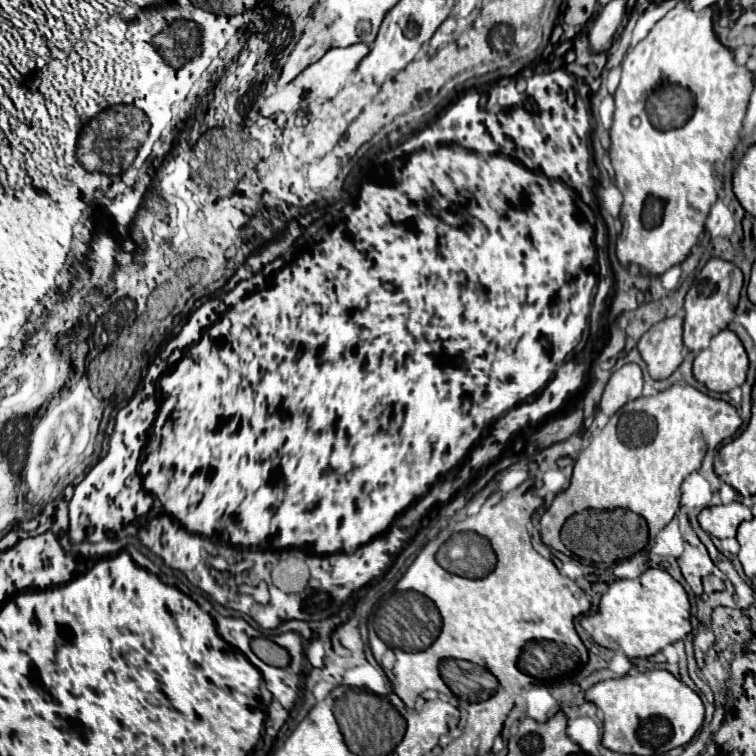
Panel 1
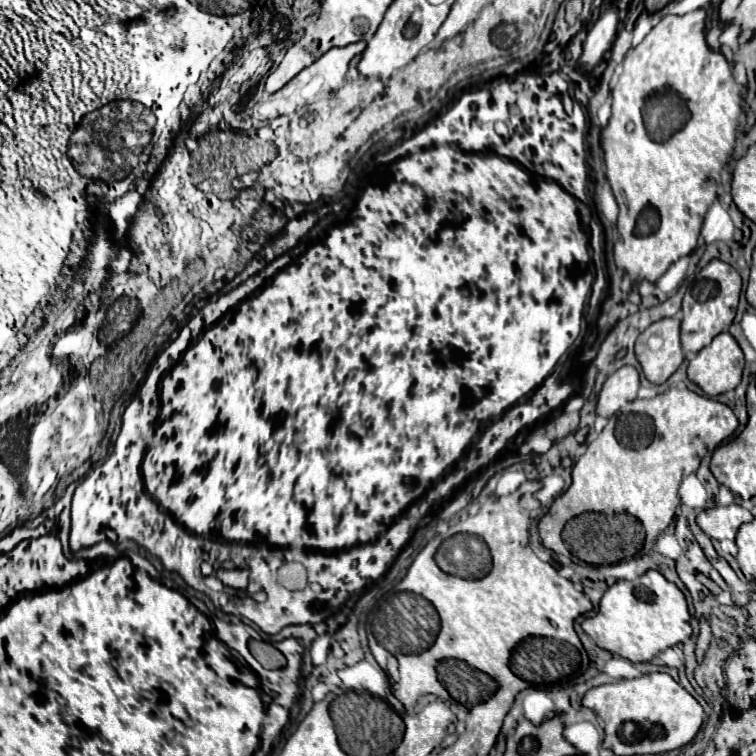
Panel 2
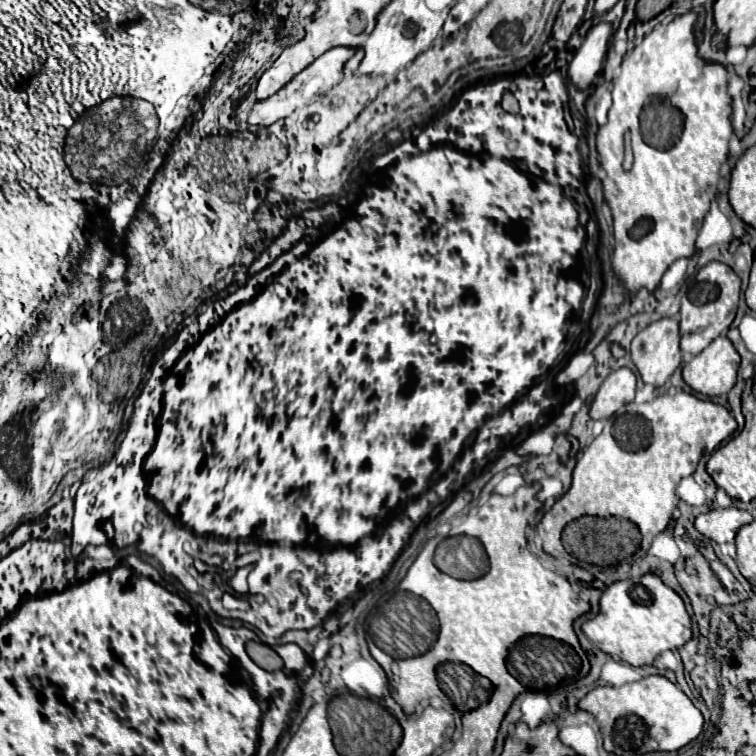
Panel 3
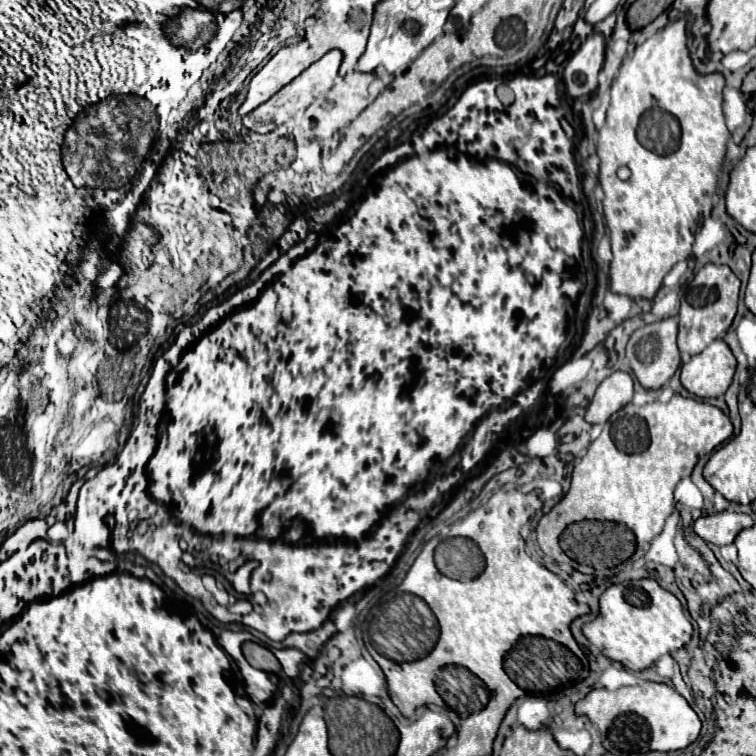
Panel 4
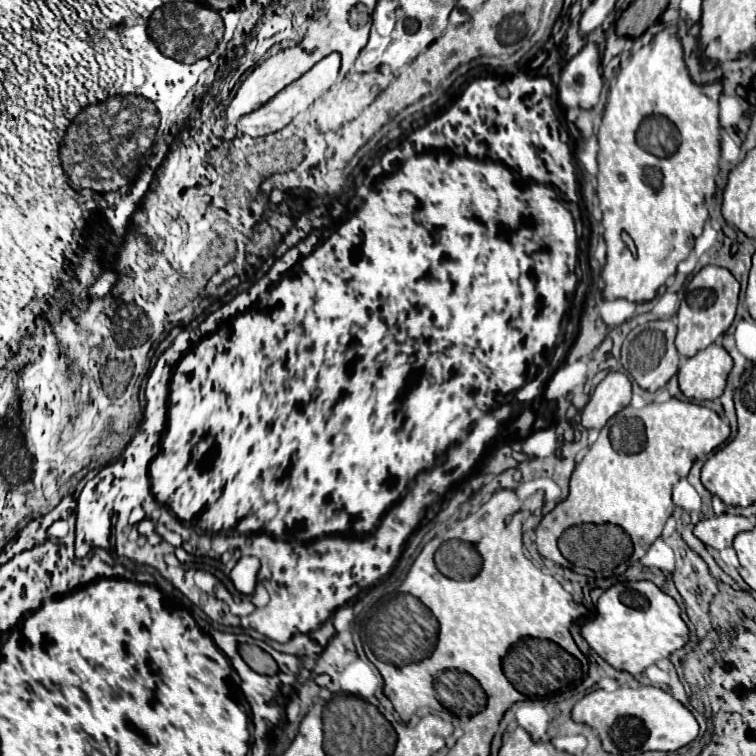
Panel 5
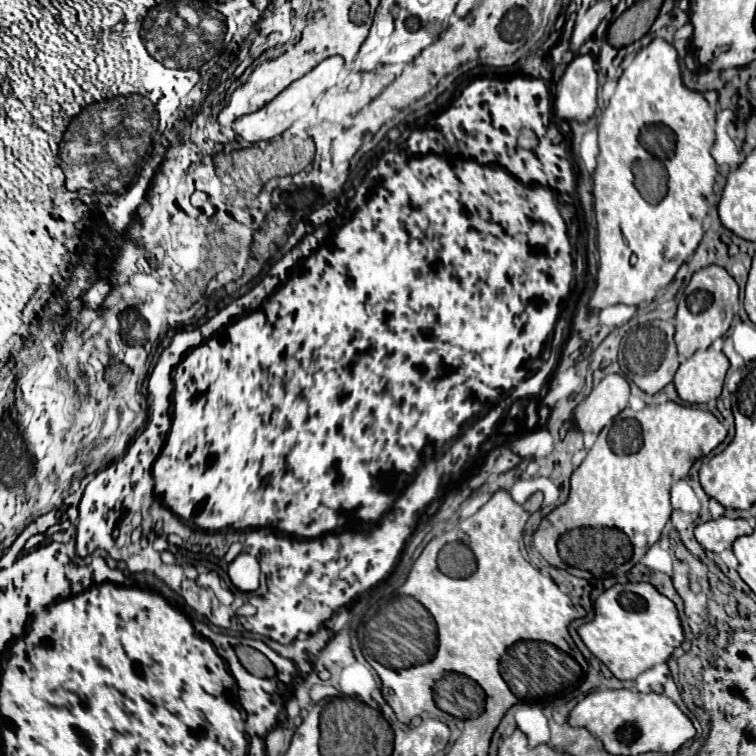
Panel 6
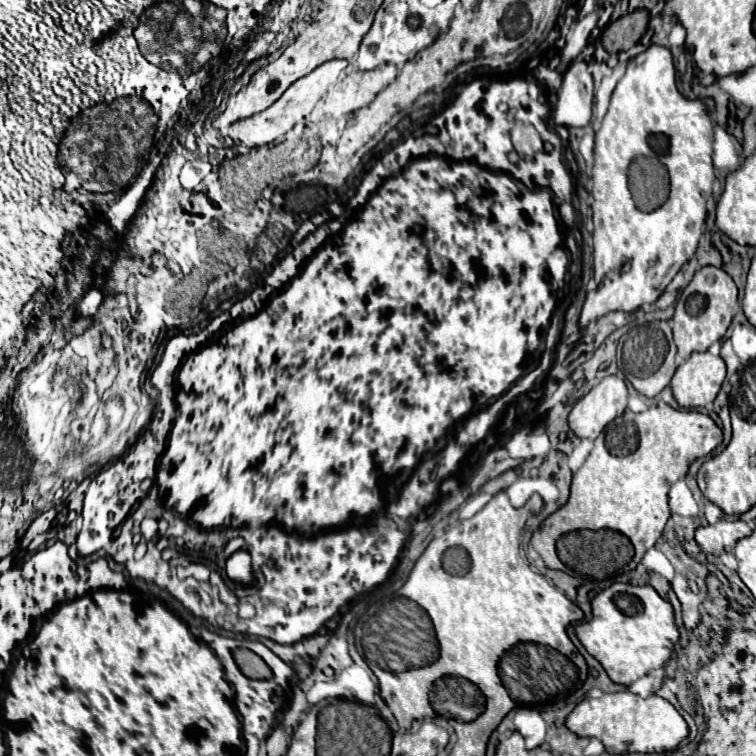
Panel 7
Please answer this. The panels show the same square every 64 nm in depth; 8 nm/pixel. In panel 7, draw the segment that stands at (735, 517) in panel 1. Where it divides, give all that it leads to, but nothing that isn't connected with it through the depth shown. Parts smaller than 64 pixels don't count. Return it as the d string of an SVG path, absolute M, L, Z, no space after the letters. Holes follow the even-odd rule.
M718 520L716 524L706 524L696 530L696 542L704 554L720 556L732 552L740 538L750 536L752 530L742 520Z

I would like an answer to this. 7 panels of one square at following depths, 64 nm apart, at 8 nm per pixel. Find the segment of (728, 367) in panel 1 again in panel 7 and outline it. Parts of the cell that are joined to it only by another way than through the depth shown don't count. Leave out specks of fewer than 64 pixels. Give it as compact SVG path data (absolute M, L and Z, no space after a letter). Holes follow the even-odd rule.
M696 352L678 366L670 386L680 406L698 408L714 402L724 376L726 364L720 356Z

